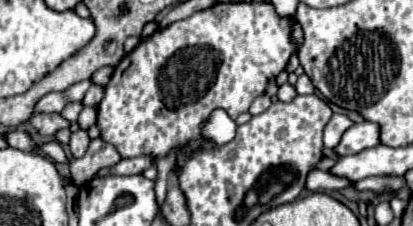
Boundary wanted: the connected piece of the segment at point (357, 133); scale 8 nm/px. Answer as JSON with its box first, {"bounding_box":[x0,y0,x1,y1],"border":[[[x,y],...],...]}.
{"bounding_box":[332,122,380,156],"border":[[[360,122],[360,124],[352,124],[342,134],[338,146],[332,152],[336,156],[346,156],[346,154],[356,154],[360,150],[372,148],[376,144],[380,144],[380,140],[378,140],[378,124]]]}

